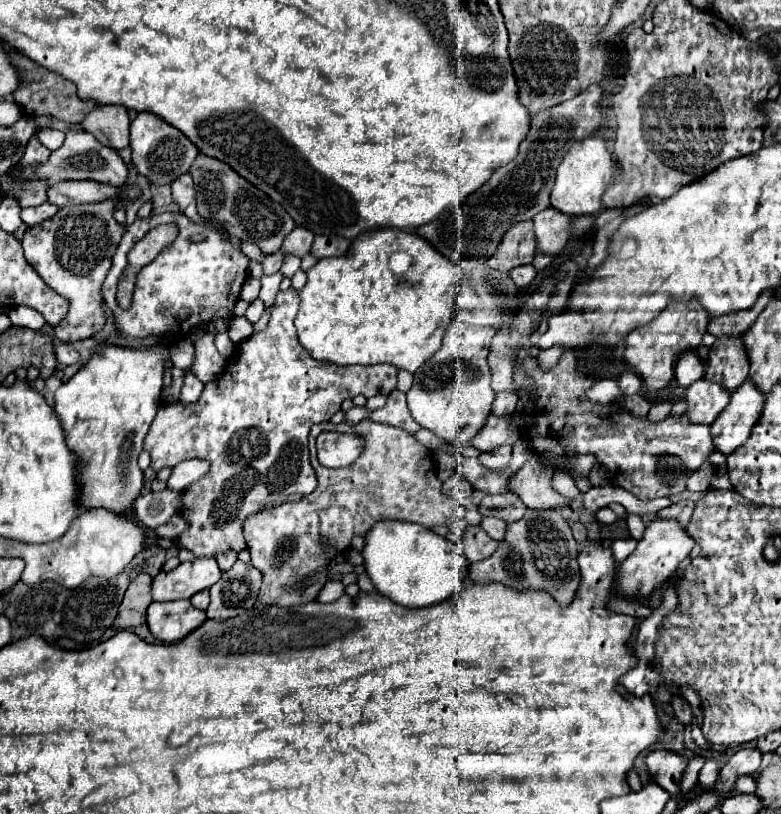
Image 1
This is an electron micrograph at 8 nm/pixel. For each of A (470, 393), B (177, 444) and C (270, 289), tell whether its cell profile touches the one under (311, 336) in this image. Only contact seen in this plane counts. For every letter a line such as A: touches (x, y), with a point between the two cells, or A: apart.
A: touches (438, 348)
B: touches (327, 361)
C: apart

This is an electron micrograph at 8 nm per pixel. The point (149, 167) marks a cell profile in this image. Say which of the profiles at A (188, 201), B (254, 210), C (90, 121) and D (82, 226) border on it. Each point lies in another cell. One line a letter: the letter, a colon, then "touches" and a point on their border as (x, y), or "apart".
A: touches (179, 177)
B: touches (192, 162)
C: touches (129, 133)
D: apart

